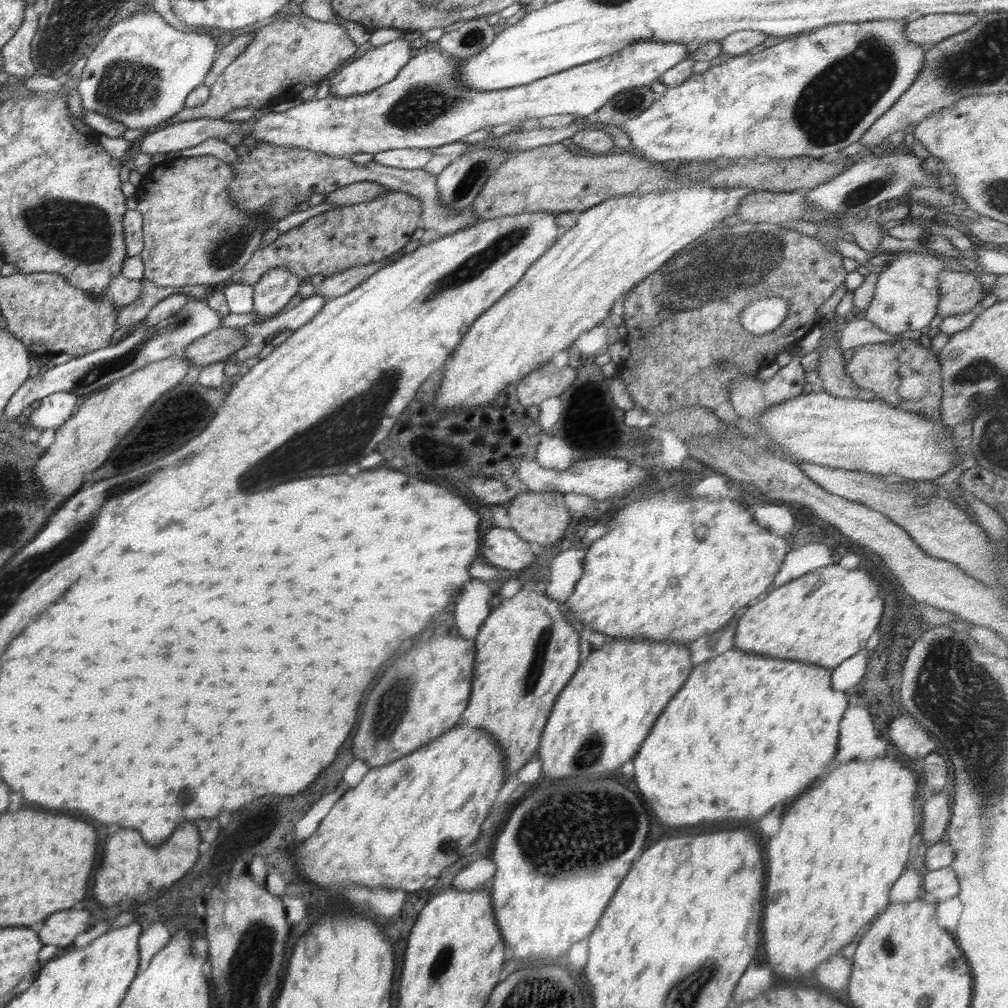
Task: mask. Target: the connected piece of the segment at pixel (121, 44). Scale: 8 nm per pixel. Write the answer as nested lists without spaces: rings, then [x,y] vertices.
[[[149,8],[124,16],[107,27],[102,42],[87,55],[85,68],[79,77],[78,94],[83,110],[96,112],[125,124],[127,128],[156,130],[161,122],[182,112],[188,94],[202,86],[205,77],[218,58],[217,39],[206,33],[178,31],[166,23],[159,13]]]

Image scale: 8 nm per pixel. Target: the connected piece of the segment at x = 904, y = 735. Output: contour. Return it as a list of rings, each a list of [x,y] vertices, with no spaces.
[[[900,716],[890,724],[890,743],[894,744],[904,756],[920,760],[932,754],[936,742],[924,732],[920,725],[916,726],[915,718]]]

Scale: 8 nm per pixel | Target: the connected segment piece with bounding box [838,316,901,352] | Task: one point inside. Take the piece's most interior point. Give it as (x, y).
(856, 331)

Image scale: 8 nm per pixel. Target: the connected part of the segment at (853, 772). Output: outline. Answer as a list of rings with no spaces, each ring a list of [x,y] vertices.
[[[876,756],[874,760],[864,760],[864,762],[851,760],[846,764],[835,763],[832,770],[834,770],[834,774],[828,772],[828,776],[824,780],[816,782],[804,796],[800,796],[794,802],[794,806],[788,810],[788,814],[780,822],[782,824],[780,832],[768,842],[768,848],[766,848],[768,882],[766,882],[764,894],[768,894],[768,916],[766,916],[766,910],[764,910],[764,924],[762,924],[764,930],[766,930],[766,934],[762,934],[762,938],[764,938],[764,952],[766,952],[768,966],[780,978],[782,978],[782,972],[784,972],[784,980],[786,982],[788,980],[794,982],[796,978],[812,976],[812,972],[818,968],[818,964],[822,964],[830,956],[838,954],[840,948],[844,948],[846,944],[850,944],[856,938],[856,934],[864,928],[864,924],[868,924],[872,918],[876,918],[880,912],[883,912],[889,906],[890,889],[908,866],[910,840],[912,840],[912,836],[920,831],[920,824],[914,823],[914,817],[917,815],[914,811],[914,806],[912,806],[912,800],[916,796],[916,786],[918,786],[918,775],[902,766],[899,760],[892,760],[892,758],[887,756]]]

